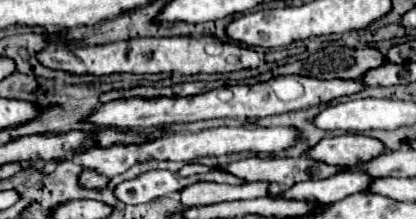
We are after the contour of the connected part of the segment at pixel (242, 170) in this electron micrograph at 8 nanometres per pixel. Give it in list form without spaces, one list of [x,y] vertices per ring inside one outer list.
[[[250,156],[238,162],[230,162],[224,166],[216,166],[222,172],[234,174],[246,182],[254,180],[268,180],[268,182],[278,182],[286,186],[294,186],[296,182],[302,180],[320,180],[334,176],[342,170],[344,166],[328,166],[324,162],[316,162],[312,158],[300,156],[300,158],[260,158],[260,156]]]

